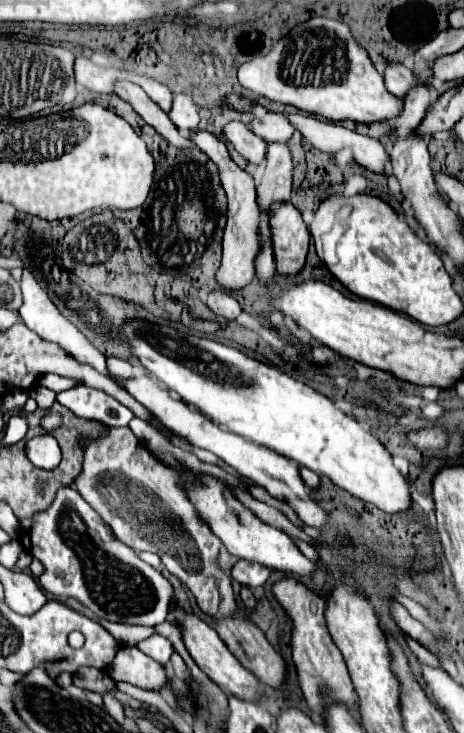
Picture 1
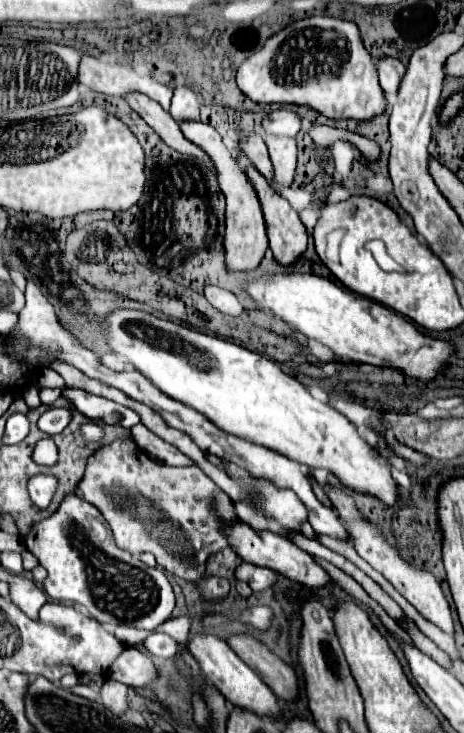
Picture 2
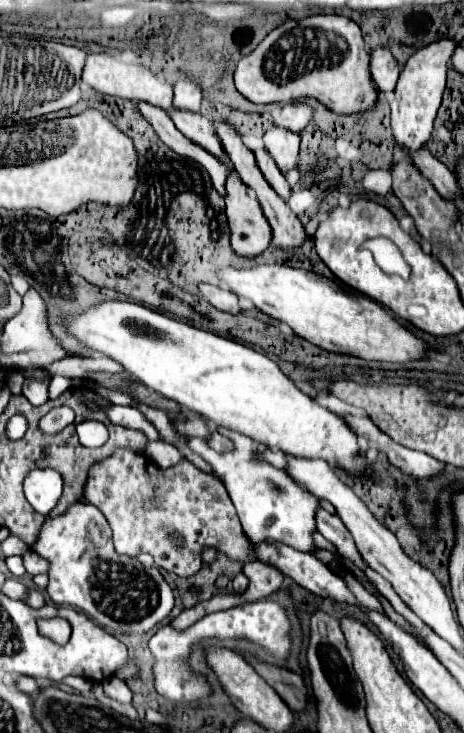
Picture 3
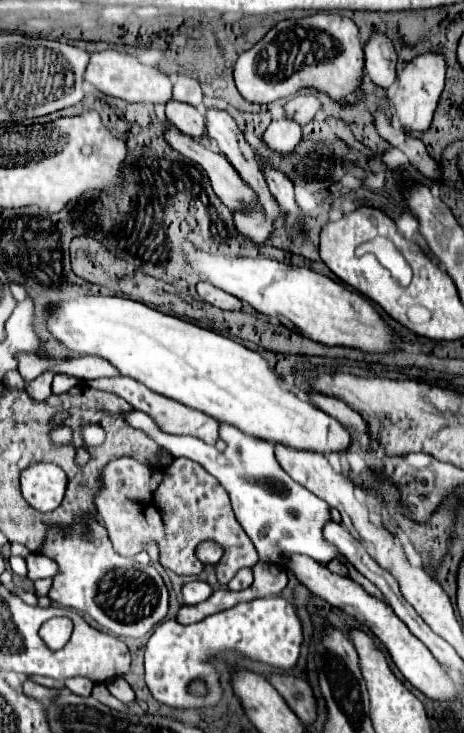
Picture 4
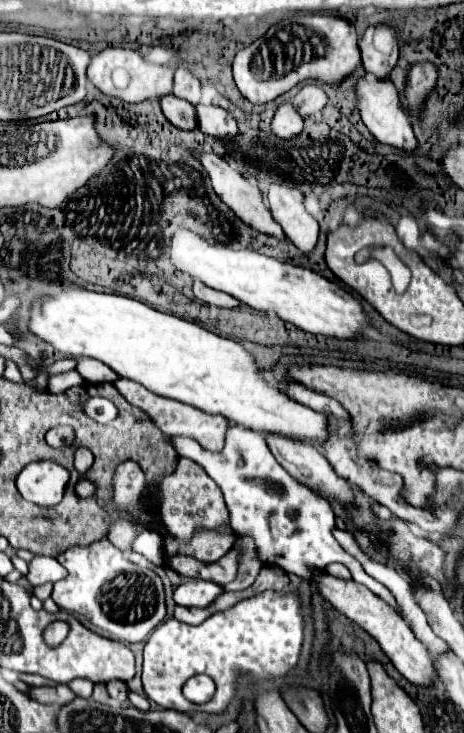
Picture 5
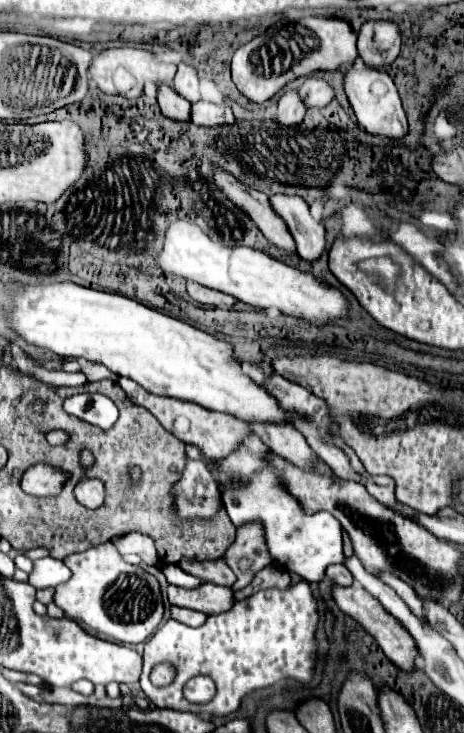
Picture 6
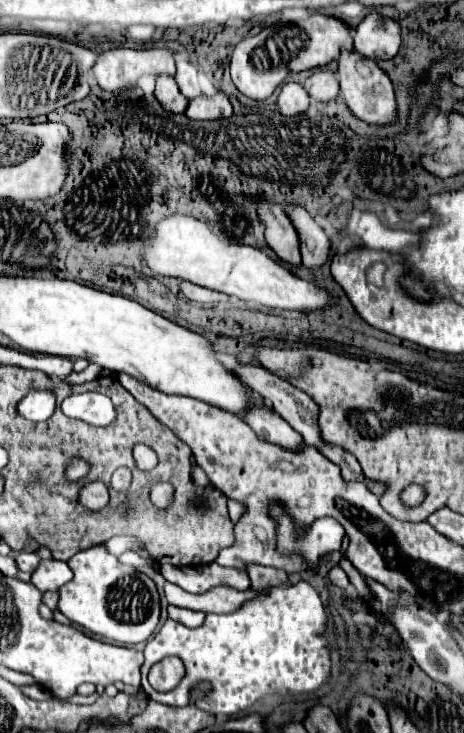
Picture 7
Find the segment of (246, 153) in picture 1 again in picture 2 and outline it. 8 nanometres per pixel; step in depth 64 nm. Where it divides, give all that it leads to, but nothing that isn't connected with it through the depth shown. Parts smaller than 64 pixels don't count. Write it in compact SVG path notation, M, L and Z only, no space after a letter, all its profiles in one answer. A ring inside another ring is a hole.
M248 134L248 136L242 136L240 138L240 148L248 156L248 160L252 160L252 164L256 166L256 170L262 176L266 176L266 180L274 182L272 162L270 162L270 156L268 156L268 150L266 150L264 140L260 136L256 136L256 134Z

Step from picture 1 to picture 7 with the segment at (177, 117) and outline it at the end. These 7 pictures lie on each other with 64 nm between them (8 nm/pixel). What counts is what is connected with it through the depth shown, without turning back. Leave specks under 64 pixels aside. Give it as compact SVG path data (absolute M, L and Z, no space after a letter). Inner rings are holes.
M178 60L176 62L176 82L180 86L180 92L186 98L196 98L200 94L200 84L198 84L198 70L190 60Z

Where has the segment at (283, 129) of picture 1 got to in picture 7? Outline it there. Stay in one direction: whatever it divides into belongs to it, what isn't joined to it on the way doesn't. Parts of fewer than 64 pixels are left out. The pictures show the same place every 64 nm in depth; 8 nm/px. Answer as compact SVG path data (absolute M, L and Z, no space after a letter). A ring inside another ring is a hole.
M320 70L316 74L312 74L306 82L304 82L304 88L308 90L310 98L314 102L328 102L328 100L334 100L340 92L340 86L338 86L338 80L336 80L336 74L332 70Z

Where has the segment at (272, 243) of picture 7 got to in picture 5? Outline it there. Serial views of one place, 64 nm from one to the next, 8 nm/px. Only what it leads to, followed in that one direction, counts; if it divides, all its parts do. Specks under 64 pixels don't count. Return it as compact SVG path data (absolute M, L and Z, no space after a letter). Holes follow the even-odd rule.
M204 152L204 154L200 154L200 160L202 160L204 168L208 170L208 174L210 174L210 178L212 178L214 190L216 190L218 196L236 212L238 218L242 218L244 222L252 224L252 228L260 230L262 234L268 234L268 236L278 238L278 240L286 238L286 234L284 234L284 230L280 228L280 224L276 224L276 220L272 220L272 214L268 212L268 206L266 206L266 200L264 200L264 194L262 194L262 190L256 186L254 180L244 180L236 170L232 170L232 168L230 168L224 160L220 160L220 156L216 156L216 154L206 154L206 152Z

